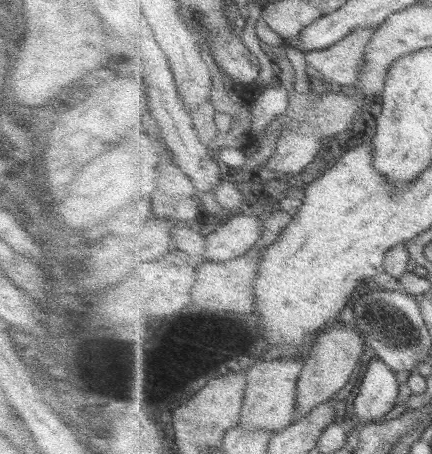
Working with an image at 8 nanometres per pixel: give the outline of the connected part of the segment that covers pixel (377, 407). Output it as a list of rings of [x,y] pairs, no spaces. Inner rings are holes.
[[[374,357],[355,400],[355,419],[364,424],[377,423],[396,408],[398,396],[398,374],[382,359]]]

